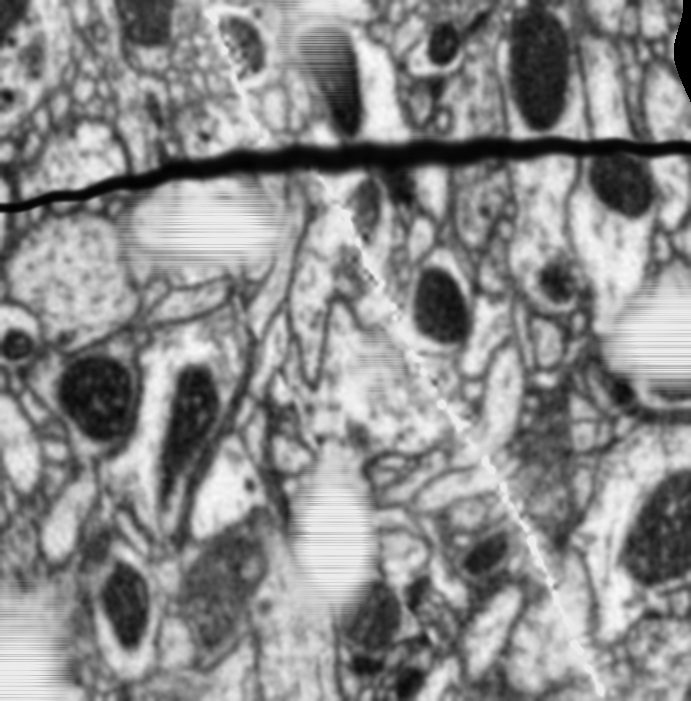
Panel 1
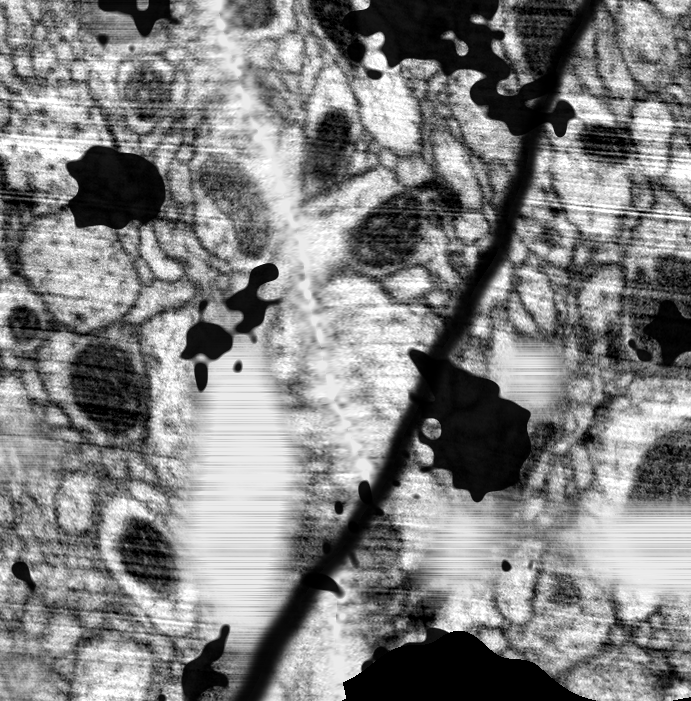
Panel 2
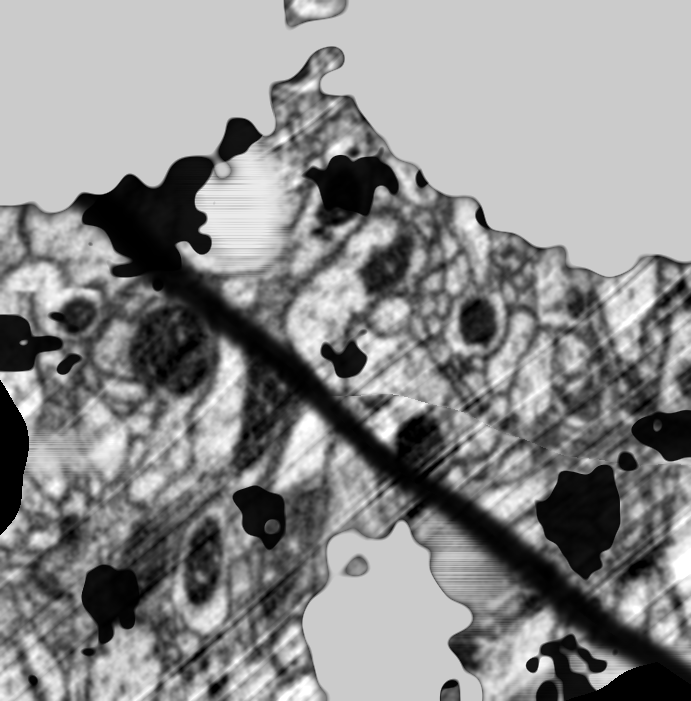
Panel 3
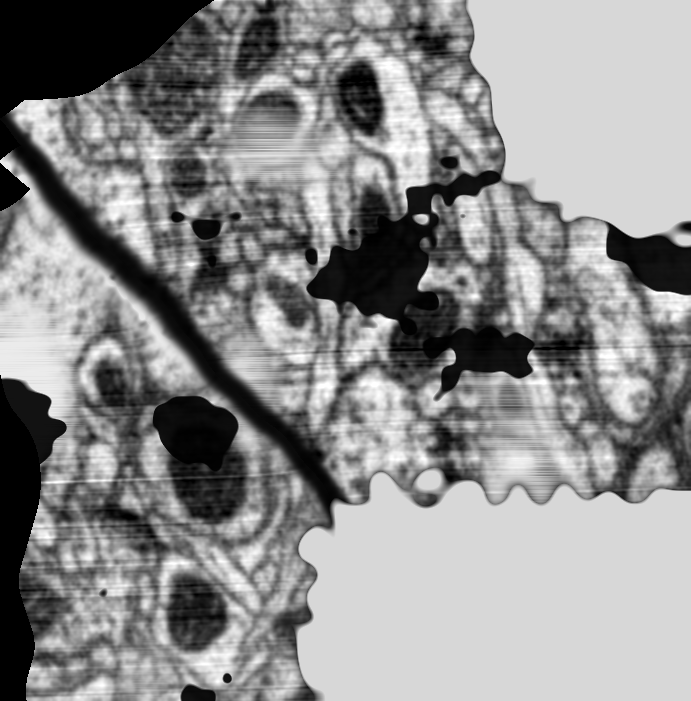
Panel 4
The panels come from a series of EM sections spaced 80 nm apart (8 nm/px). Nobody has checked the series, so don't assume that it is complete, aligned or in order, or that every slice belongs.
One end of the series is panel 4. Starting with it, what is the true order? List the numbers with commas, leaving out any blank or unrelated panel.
4, 2, 1, 3

